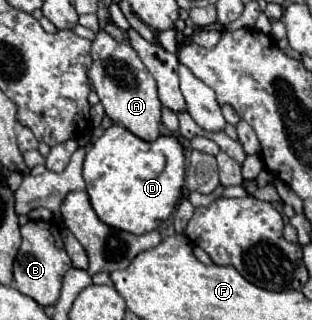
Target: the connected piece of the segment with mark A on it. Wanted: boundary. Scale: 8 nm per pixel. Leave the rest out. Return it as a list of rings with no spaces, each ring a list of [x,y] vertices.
[[[100,30],[92,42],[90,52],[90,80],[102,106],[106,108],[106,116],[116,124],[124,124],[134,136],[140,136],[142,140],[156,140],[162,134],[162,104],[158,98],[156,80],[146,70],[134,48],[128,46],[128,42],[118,42]]]

